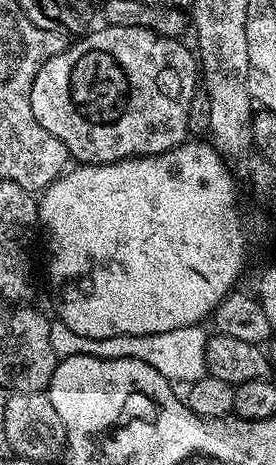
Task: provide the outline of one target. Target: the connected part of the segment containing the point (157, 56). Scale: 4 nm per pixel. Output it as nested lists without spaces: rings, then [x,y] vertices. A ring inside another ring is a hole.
[[[112,25],[102,26],[99,32],[77,40],[40,66],[36,82],[32,82],[30,101],[36,122],[48,134],[60,138],[79,165],[114,164],[133,156],[159,156],[186,143],[188,110],[194,92],[200,87],[200,64],[181,39],[164,37],[150,28]]]

